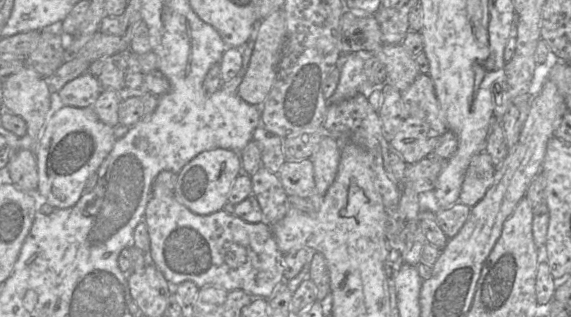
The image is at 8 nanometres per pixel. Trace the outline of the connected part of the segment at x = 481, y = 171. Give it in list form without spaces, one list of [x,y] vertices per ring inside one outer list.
[[[487,152],[476,154],[464,176],[459,202],[474,207],[494,183],[496,166]]]

